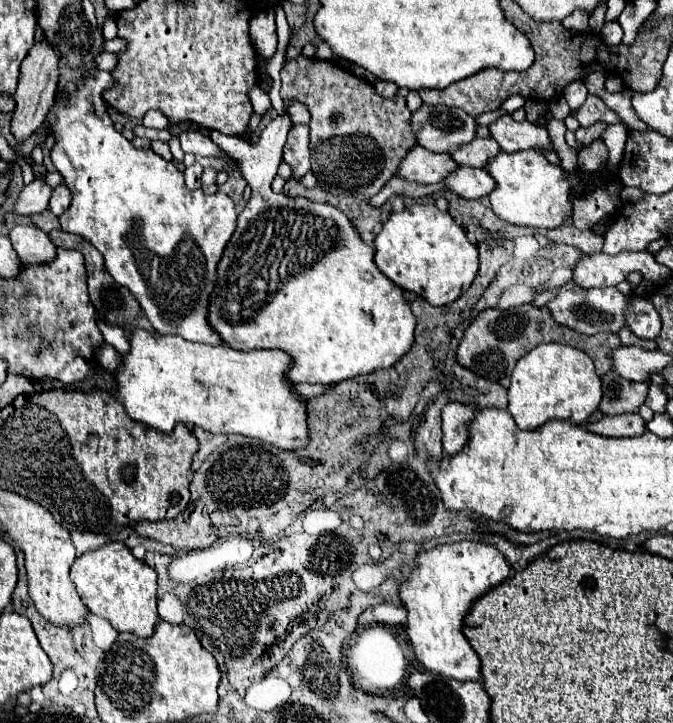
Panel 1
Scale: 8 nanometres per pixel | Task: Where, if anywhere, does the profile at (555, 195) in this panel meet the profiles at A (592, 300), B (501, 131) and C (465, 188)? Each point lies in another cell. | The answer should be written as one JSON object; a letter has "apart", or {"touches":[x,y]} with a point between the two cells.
{"A":"apart","B":{"touches":[521,150]},"C":{"touches":[491,178]}}

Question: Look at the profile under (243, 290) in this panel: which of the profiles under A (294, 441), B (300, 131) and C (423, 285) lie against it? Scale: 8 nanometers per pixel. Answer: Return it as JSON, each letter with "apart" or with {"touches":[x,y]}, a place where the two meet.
{"A":{"touches":[267,348]},"B":{"touches":[285,142]},"C":{"touches":[383,273]}}

